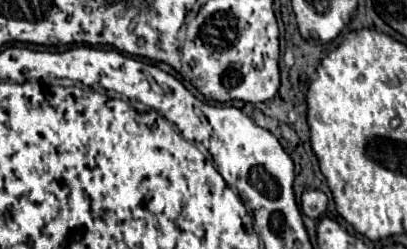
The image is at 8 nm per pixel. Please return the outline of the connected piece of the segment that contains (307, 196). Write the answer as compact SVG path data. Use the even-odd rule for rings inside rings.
M305 189L301 195L301 209L307 217L319 219L327 209L327 197L319 189Z

